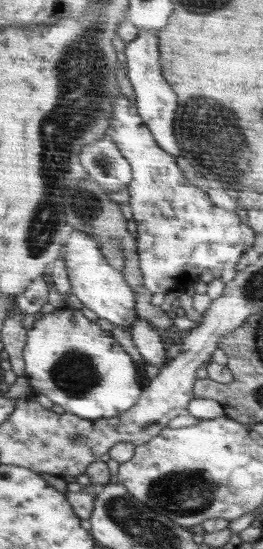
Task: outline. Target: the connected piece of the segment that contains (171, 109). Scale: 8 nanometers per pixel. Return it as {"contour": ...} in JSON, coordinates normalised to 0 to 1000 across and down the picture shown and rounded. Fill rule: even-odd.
{"contour":[[[529,58],[502,77],[475,84],[460,84],[464,93],[479,100],[487,120],[483,138],[510,162],[510,175],[517,175],[517,197],[532,215],[548,226],[570,235],[578,248],[601,260],[601,266],[624,277],[654,284],[692,282],[692,271],[677,266],[669,251],[662,251],[662,208],[677,197],[669,186],[669,171],[646,160],[646,153],[616,142],[616,109],[605,100],[605,73],[593,62],[563,62],[563,58]]]}

